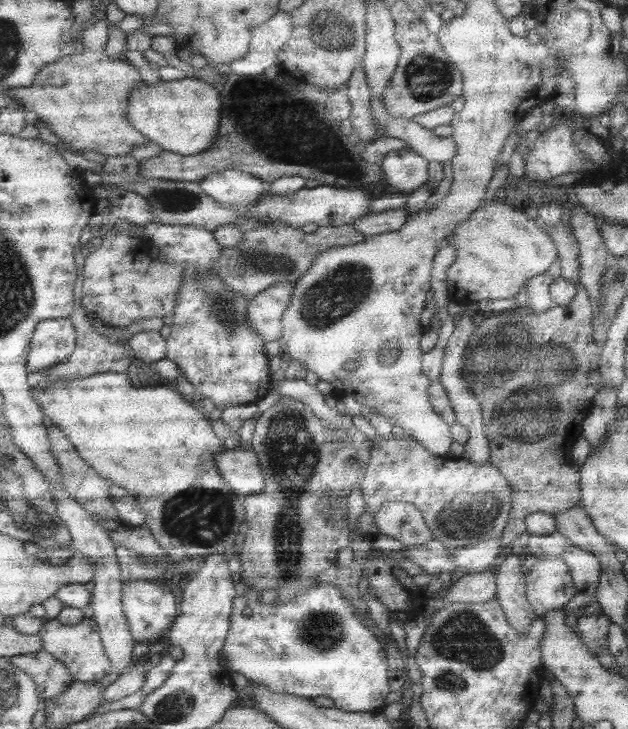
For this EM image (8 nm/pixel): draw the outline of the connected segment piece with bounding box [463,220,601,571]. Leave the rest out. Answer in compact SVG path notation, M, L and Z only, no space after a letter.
M562 220L548 225L546 231L552 237L559 254L557 259L561 266L560 278L576 283L579 288L572 302L556 305L538 315L526 314L521 308L516 308L500 313L500 316L492 316L476 327L465 350L463 375L482 402L485 435L489 442L489 461L507 478L513 490L510 519L500 536L500 556L489 569L493 571L505 559L512 544L526 533L526 517L535 511L556 515L581 505L579 472L571 459L571 450L581 434L581 422L589 413L601 384L600 346L595 342L595 329L592 327L594 308L583 286L579 284L579 246L576 237L568 222Z

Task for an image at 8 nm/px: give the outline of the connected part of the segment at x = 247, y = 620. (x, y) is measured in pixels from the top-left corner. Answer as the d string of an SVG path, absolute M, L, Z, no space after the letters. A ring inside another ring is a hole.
M316 584L284 604L260 603L260 596L262 594L258 591L247 589L243 596L236 598L233 625L223 650L231 664L229 670L240 672L251 684L268 686L275 692L311 700L327 697L332 706L346 712L382 712L386 695L391 692L384 647L362 619L354 614L353 606L340 595L338 587Z

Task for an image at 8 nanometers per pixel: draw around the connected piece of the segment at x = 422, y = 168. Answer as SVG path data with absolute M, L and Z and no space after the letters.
M405 147L386 154L380 169L387 185L410 194L428 181L429 164L429 160Z

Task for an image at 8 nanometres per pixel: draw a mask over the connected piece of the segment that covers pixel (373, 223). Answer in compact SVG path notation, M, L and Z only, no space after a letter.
M404 208L376 214L371 212L350 225L357 231L360 231L360 234L372 237L394 230L400 230L408 222L409 217L409 212Z

